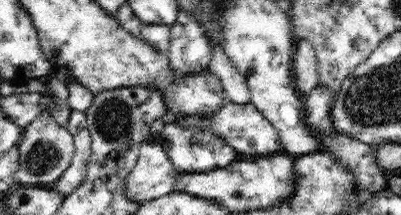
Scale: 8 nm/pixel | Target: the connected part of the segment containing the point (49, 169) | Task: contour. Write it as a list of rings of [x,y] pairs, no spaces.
[[[43,110],[33,122],[22,128],[18,140],[19,166],[16,182],[23,186],[41,186],[59,180],[63,171],[71,164],[74,152],[74,137],[64,126],[57,124],[51,110]]]

